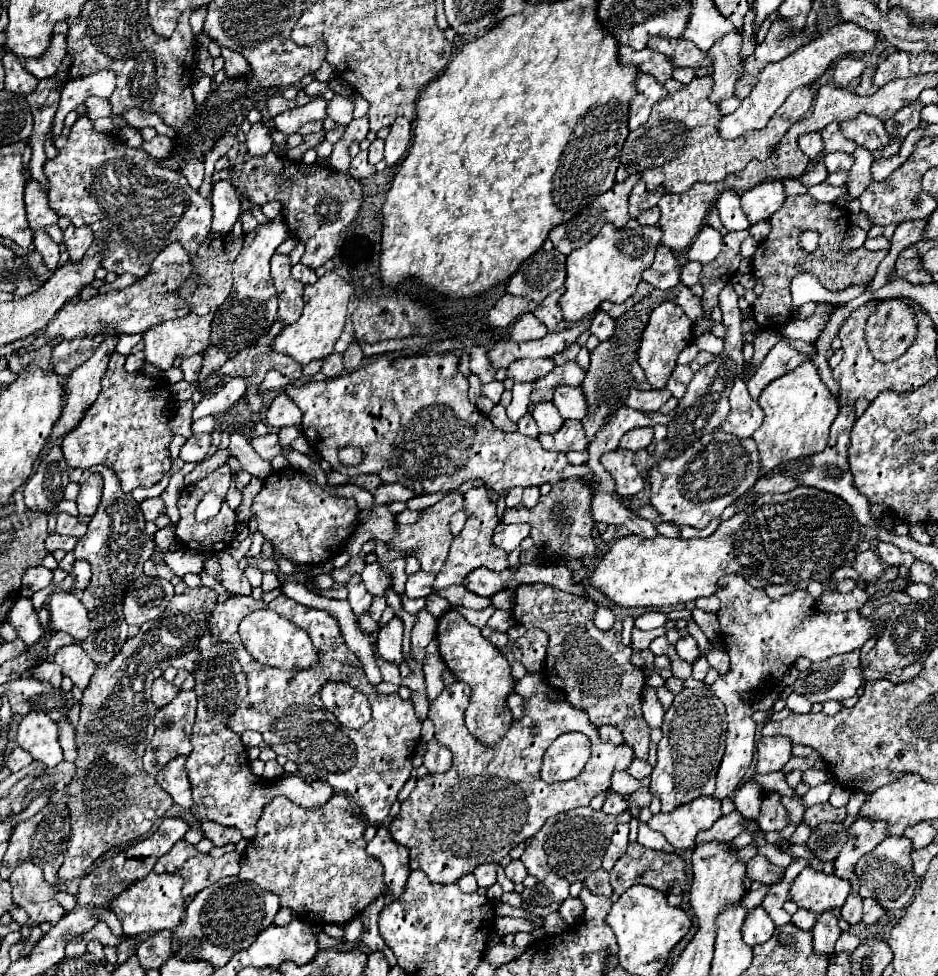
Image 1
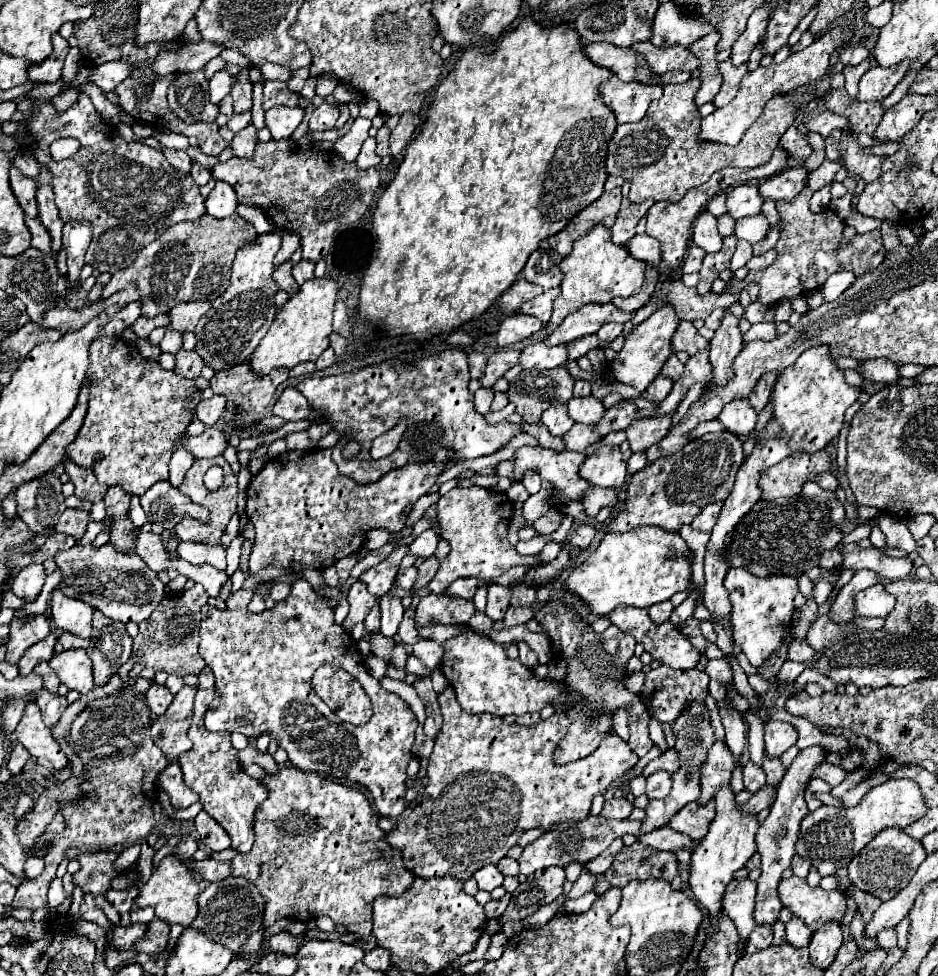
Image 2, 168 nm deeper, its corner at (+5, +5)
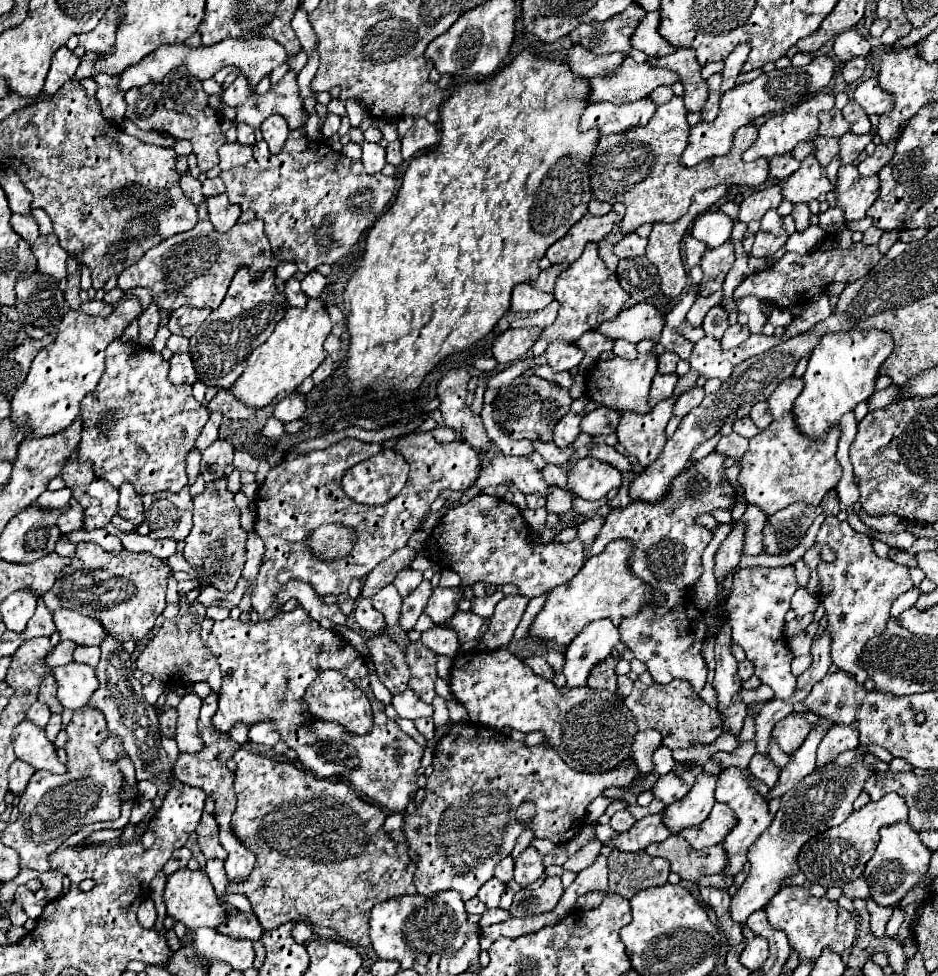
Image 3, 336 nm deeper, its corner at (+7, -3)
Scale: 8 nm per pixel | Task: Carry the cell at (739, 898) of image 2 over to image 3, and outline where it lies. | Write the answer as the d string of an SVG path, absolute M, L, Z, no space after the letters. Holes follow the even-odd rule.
M856 749L844 751L834 763L828 763L818 773L810 773L780 799L782 807L778 809L772 825L748 849L750 873L730 901L730 917L736 923L744 925L756 909L762 909L780 891L782 879L798 873L796 857L810 837L842 823L852 813L852 803L862 793L862 785L872 773L872 769L862 765L862 755L864 753L858 753Z

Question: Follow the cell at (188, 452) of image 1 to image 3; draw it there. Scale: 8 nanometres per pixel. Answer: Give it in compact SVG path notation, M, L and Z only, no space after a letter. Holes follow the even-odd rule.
M226 439L214 441L204 453L202 453L202 477L204 481L216 481L224 475L226 467L232 463L234 447Z

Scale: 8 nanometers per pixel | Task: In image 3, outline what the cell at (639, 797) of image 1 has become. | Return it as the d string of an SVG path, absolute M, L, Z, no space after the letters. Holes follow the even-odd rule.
M666 773L652 787L652 795L654 795L654 799L660 799L664 805L670 805L670 803L676 803L678 799L682 799L688 793L688 789L690 787L680 777Z

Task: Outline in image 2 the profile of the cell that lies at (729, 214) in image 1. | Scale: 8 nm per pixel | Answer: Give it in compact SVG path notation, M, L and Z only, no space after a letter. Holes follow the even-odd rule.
M746 183L728 191L726 207L734 219L742 219L748 215L758 215L762 209L762 203L764 203L764 197L760 195L758 185Z

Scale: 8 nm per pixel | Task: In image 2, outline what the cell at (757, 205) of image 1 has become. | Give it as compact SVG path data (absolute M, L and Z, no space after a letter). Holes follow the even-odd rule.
M792 167L792 169L778 173L778 175L768 177L768 181L760 183L760 193L766 199L774 199L774 201L792 199L806 187L806 181L808 181L808 169L806 167Z

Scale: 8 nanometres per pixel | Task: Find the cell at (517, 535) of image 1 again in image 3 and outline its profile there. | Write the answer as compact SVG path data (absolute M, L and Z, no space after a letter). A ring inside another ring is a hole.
M554 485L554 493L546 495L546 511L556 513L556 515L566 515L572 511L572 499L568 491L562 491L560 487Z

